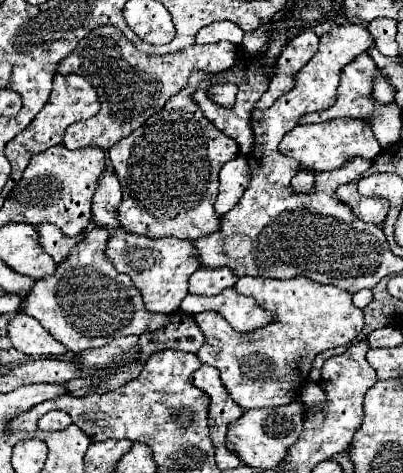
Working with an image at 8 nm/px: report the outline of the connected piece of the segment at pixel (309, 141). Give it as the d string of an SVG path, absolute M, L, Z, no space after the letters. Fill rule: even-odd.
M337 118L327 120L321 124L299 124L291 132L283 136L279 142L279 152L287 158L297 160L301 166L325 172L325 170L337 170L351 162L353 158L375 158L379 154L379 142L375 140L373 132L365 122L353 120L353 118Z

